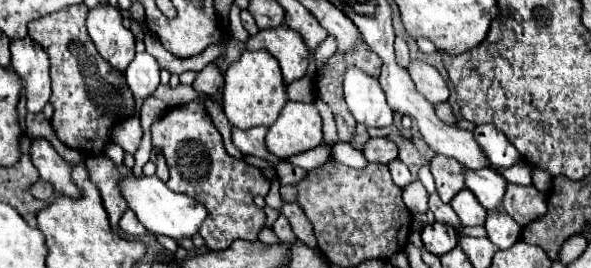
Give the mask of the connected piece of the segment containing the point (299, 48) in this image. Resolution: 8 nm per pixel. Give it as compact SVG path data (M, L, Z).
M287 26L259 30L255 36L249 38L247 50L261 50L261 48L265 48L277 58L283 70L285 84L291 84L307 74L309 48L305 46L299 32Z

